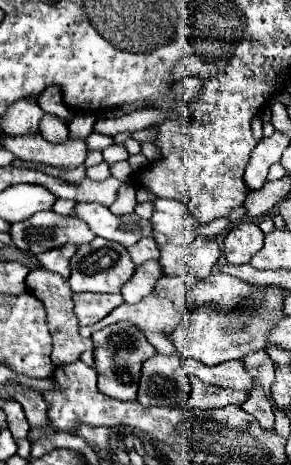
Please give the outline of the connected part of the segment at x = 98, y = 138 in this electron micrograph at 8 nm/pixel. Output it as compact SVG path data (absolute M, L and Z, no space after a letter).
M90 134L88 138L86 138L86 146L88 146L88 150L92 152L92 150L98 150L98 152L102 152L104 148L108 148L112 144L112 136L104 136L104 134Z

